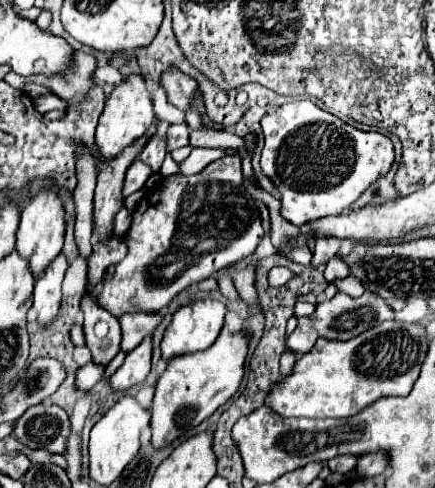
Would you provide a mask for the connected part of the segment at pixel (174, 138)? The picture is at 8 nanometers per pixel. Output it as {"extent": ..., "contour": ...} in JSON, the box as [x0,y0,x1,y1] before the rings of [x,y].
{"extent":[168,122,190,150],"contour":[[[186,122],[172,124],[168,130],[168,150],[176,150],[180,146],[186,146],[190,140],[190,128]]]}

